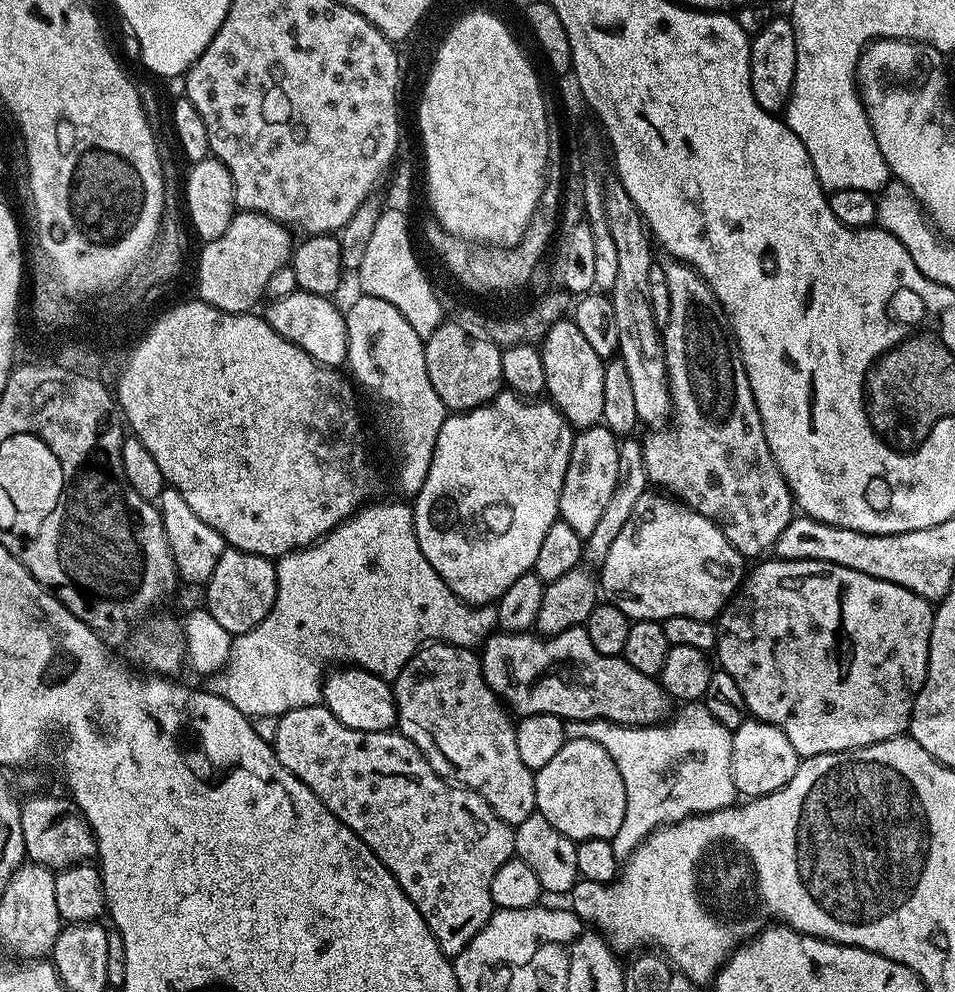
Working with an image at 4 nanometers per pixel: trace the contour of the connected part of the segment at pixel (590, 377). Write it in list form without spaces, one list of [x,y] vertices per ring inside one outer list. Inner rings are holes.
[[[571,318],[558,320],[550,326],[539,345],[542,366],[546,369],[547,399],[568,420],[573,429],[597,427],[603,421],[605,360],[592,349]]]

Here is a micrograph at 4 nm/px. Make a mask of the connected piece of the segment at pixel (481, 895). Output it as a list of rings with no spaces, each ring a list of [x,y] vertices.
[[[323,703],[290,710],[279,717],[275,724],[274,747],[278,762],[282,762],[282,766],[286,766],[286,770],[290,770],[290,774],[294,774],[298,780],[302,781],[374,853],[382,862],[382,866],[386,866],[386,870],[390,870],[392,877],[397,880],[400,888],[410,898],[410,902],[414,902],[414,906],[422,914],[430,934],[434,934],[434,938],[441,950],[444,951],[445,956],[455,958],[462,950],[466,950],[468,943],[478,934],[478,930],[482,930],[482,926],[486,926],[486,922],[493,914],[494,905],[490,898],[490,882],[493,881],[498,866],[502,866],[502,862],[513,859],[516,850],[516,834],[513,825],[502,822],[502,818],[498,818],[498,814],[494,814],[494,810],[490,810],[488,803],[477,792],[453,786],[449,781],[443,780],[430,766],[430,762],[426,762],[426,758],[418,750],[418,746],[414,746],[414,742],[401,736],[399,731],[350,730],[350,726],[342,726],[342,722],[338,722],[338,718],[334,718],[334,714],[330,714],[330,710],[325,708]]]

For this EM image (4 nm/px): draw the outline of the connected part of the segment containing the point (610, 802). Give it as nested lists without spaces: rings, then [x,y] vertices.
[[[586,738],[565,739],[562,750],[546,762],[546,766],[535,769],[536,812],[571,840],[590,838],[612,840],[626,818],[626,785],[614,758],[602,750],[596,742]]]

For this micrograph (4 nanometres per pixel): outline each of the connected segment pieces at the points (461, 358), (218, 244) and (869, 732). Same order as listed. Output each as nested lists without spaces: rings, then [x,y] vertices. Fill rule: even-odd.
[[[441,322],[438,330],[426,337],[426,374],[430,374],[430,383],[449,413],[469,412],[489,404],[500,395],[505,387],[501,351],[502,348],[494,342],[472,335],[462,326],[449,322]]]
[[[239,211],[233,216],[230,226],[226,228],[225,234],[216,240],[207,241],[200,256],[198,264],[198,296],[223,312],[238,314],[255,309],[258,300],[265,295],[266,283],[274,271],[283,267],[290,259],[294,248],[294,239],[291,231],[283,224],[272,220],[269,216],[260,215],[257,212]]]
[[[768,558],[757,564],[760,565],[753,572],[751,569],[745,575],[743,583],[736,590],[735,595],[728,600],[715,621],[715,659],[718,664],[718,659],[720,659],[719,667],[726,674],[730,674],[730,678],[734,678],[734,682],[738,682],[738,690],[742,690],[742,698],[746,698],[749,713],[755,719],[770,723],[778,730],[782,730],[801,758],[827,752],[849,752],[851,748],[870,746],[895,736],[905,735],[908,732],[908,723],[912,720],[916,695],[920,693],[926,682],[934,615],[933,605],[902,586],[894,586],[894,582],[882,582],[882,578],[870,578],[870,574],[850,570],[846,566],[838,566],[834,562]]]

